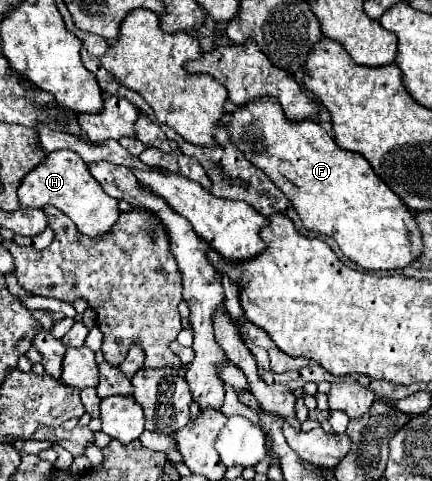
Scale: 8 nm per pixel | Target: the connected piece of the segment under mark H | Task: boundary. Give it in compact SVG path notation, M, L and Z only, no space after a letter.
M57 150L45 156L43 164L35 166L23 180L17 190L19 202L23 206L43 208L43 204L51 204L59 208L63 214L67 214L79 232L87 236L101 236L103 232L111 230L119 216L117 200L107 196L99 184L95 184L95 178L87 172L85 162L81 156L75 156L71 150Z

